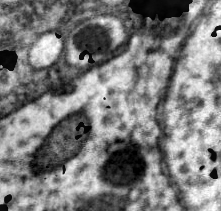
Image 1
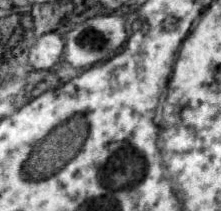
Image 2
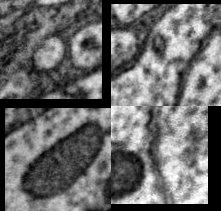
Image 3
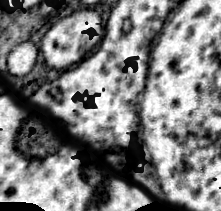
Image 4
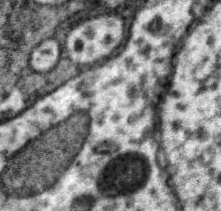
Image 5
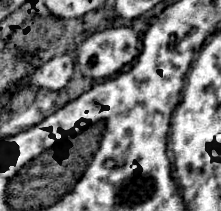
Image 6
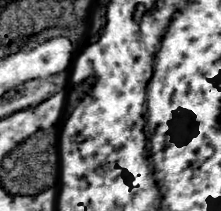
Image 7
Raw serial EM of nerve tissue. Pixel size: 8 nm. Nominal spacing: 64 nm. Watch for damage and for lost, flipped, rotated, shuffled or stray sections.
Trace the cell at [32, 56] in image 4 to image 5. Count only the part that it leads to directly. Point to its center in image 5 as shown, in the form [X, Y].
[44, 58]

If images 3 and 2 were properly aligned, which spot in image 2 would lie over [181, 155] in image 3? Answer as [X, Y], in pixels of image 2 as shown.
[187, 149]

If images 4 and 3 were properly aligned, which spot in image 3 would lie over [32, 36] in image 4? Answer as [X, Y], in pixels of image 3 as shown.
[62, 33]

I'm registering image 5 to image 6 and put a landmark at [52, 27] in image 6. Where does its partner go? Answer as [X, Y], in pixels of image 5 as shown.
[38, 14]

